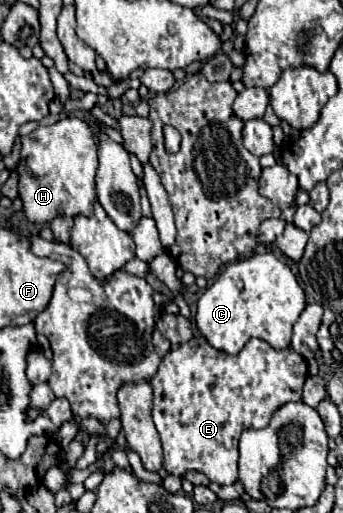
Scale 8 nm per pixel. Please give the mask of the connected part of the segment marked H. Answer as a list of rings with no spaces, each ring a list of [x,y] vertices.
[[[67,116],[49,126],[37,126],[29,136],[21,138],[21,156],[17,166],[19,176],[19,198],[23,202],[23,212],[31,222],[49,222],[55,216],[91,216],[95,202],[95,174],[97,174],[97,138],[93,128],[77,118]]]

